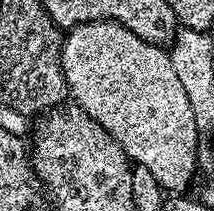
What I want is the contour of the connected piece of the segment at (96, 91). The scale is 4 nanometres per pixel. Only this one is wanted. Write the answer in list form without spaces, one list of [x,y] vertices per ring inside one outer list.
[[[93,21],[77,25],[65,34],[62,42],[62,70],[66,88],[73,104],[82,110],[104,131],[108,131],[120,143],[134,165],[148,168],[165,192],[182,193],[189,187],[196,173],[198,161],[198,140],[192,105],[173,70],[169,52],[159,45],[132,35],[128,27],[115,21]]]

